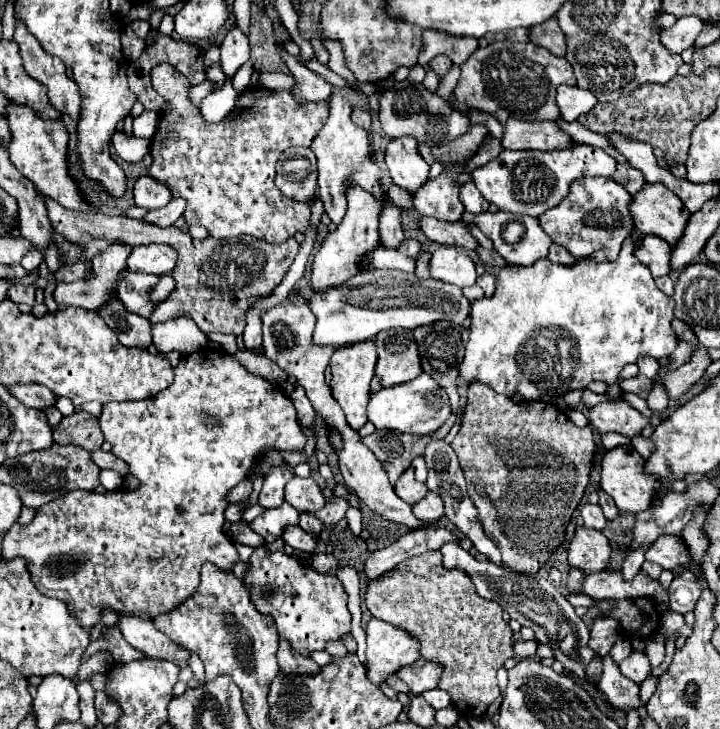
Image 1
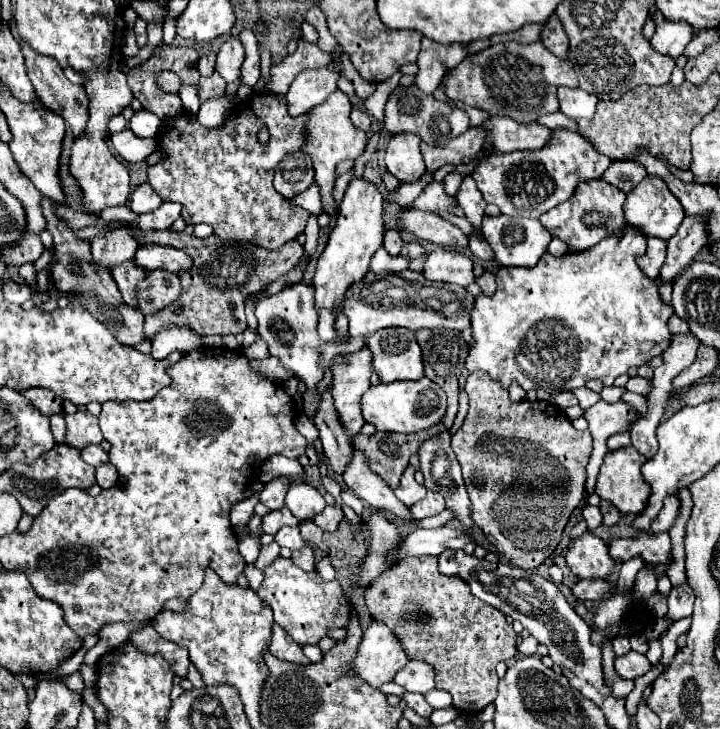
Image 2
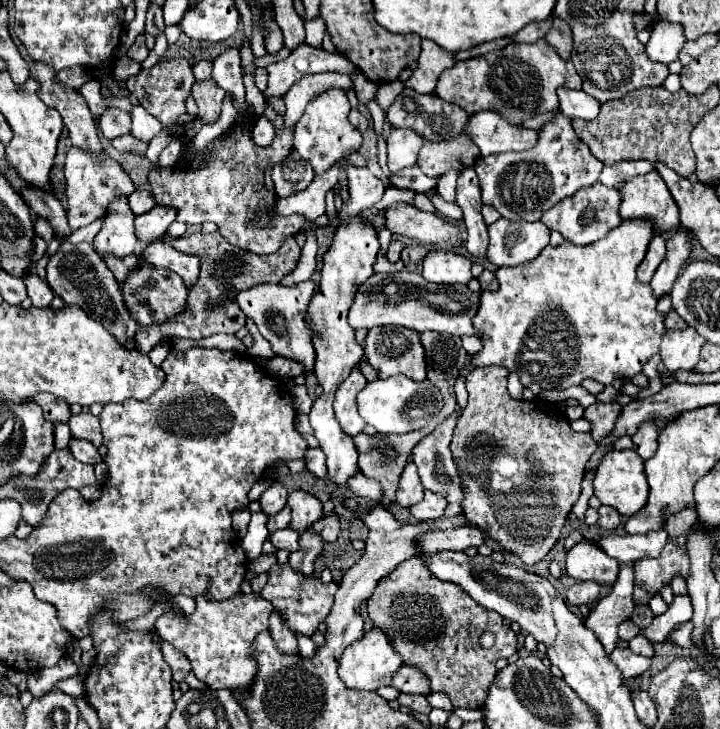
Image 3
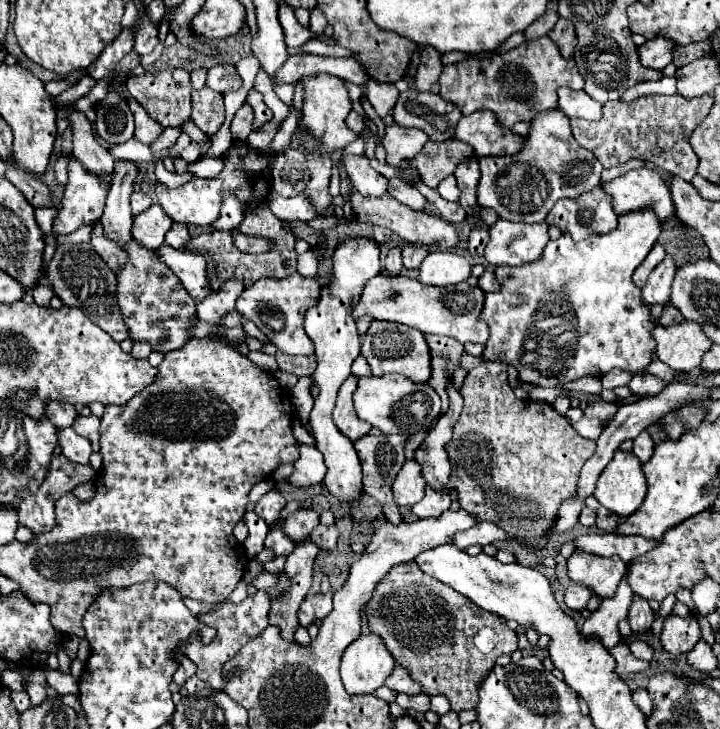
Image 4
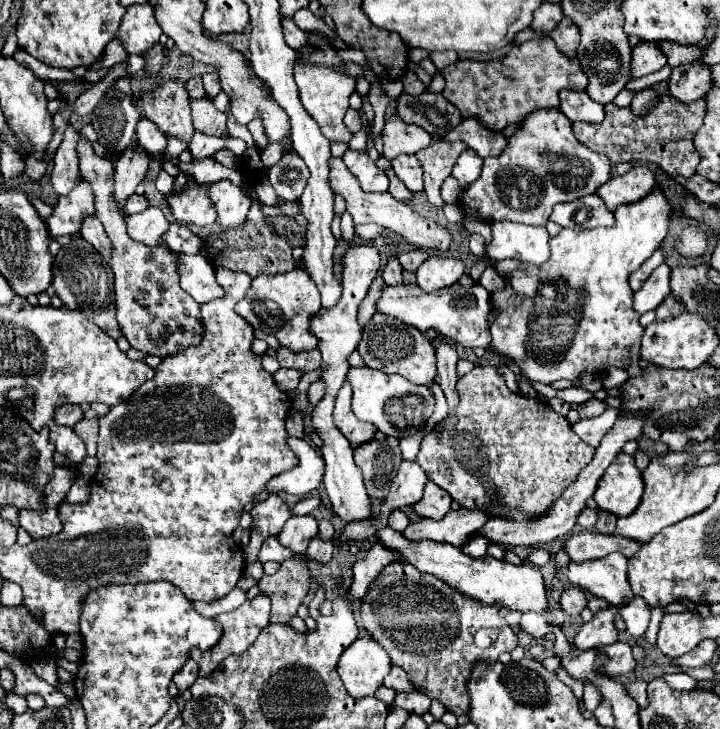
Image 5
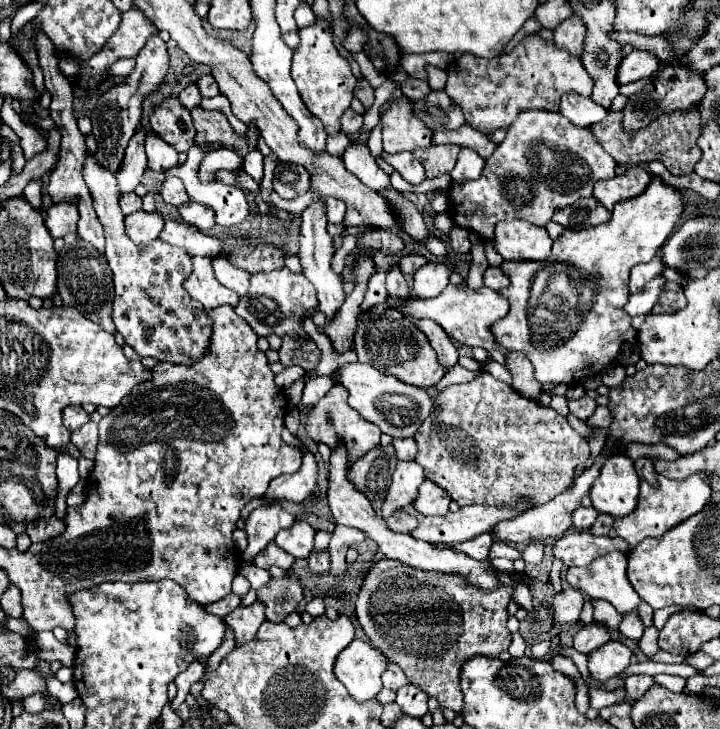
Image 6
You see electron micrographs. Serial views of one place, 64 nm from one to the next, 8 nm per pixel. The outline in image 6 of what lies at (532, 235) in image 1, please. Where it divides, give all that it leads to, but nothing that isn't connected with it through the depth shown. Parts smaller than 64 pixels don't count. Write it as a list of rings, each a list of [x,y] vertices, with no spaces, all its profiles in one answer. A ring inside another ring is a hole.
[[[510,220],[496,224],[494,248],[506,260],[546,260],[552,240],[546,228],[538,228],[526,220]]]

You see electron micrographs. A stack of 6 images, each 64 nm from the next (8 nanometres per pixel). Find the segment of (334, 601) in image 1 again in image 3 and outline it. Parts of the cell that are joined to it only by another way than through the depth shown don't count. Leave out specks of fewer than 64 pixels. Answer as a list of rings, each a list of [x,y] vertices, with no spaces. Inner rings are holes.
[[[288,564],[284,566],[272,566],[268,572],[270,580],[268,584],[262,588],[262,596],[272,602],[274,610],[278,610],[282,614],[282,618],[288,622],[288,626],[296,632],[296,634],[306,634],[312,636],[318,630],[318,624],[326,620],[326,616],[330,614],[332,602],[334,602],[334,592],[338,590],[338,584],[330,582],[330,584],[322,584],[316,578],[304,578],[300,572],[294,572]]]

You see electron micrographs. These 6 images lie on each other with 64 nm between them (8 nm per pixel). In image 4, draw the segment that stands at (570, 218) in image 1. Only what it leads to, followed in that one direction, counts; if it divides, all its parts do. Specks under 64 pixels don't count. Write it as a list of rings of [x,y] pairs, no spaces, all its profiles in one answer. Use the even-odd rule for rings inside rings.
[[[594,188],[578,196],[578,200],[558,200],[546,224],[554,224],[574,240],[582,240],[588,234],[606,234],[614,230],[618,226],[616,218],[610,196],[606,196],[602,188]]]

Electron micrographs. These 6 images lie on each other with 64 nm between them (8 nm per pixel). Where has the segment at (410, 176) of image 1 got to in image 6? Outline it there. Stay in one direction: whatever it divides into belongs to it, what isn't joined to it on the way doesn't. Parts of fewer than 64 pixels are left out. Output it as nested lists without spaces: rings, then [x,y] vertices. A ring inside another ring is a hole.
[[[406,96],[394,98],[384,110],[382,118],[382,134],[384,134],[384,152],[412,152],[414,148],[430,146],[430,130],[422,120],[414,116],[414,102]]]

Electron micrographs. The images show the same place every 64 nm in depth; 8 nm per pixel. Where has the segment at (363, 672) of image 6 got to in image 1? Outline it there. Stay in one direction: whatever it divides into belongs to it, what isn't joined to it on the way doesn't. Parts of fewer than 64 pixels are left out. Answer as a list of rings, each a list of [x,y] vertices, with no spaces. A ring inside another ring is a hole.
[[[372,618],[366,626],[366,674],[372,684],[382,684],[398,668],[418,660],[420,644],[404,630]]]

